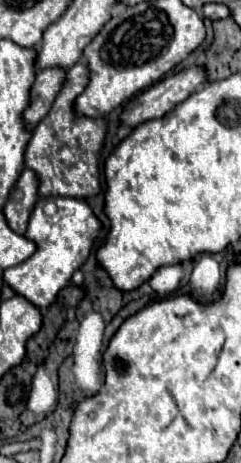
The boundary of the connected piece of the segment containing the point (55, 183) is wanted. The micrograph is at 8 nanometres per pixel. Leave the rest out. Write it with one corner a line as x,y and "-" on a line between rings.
81,58
67,72
67,82
61,94
55,98
49,114
35,126
33,138
27,146
25,166
35,170
39,176
39,194
41,196
71,196
87,198
101,192
99,182
99,156
105,142
105,132
109,126
107,118
87,118
75,114
75,98
89,84
89,68
85,58

